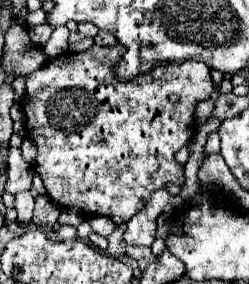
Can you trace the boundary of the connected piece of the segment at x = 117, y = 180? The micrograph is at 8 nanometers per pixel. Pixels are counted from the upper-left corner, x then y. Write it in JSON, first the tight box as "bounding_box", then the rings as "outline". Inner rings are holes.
{"bounding_box":[22,45,214,221],"outline":[[[112,45],[112,47],[92,47],[84,53],[64,53],[56,59],[50,59],[44,67],[40,67],[38,71],[32,71],[26,77],[26,99],[22,103],[22,109],[26,113],[26,129],[28,129],[28,137],[36,143],[38,147],[38,157],[36,157],[36,173],[42,177],[44,187],[48,197],[60,205],[60,207],[78,207],[82,209],[86,215],[104,215],[104,217],[116,217],[120,221],[128,221],[130,217],[134,217],[140,209],[144,209],[144,205],[150,201],[150,195],[162,187],[166,187],[166,183],[176,183],[182,185],[184,183],[184,167],[180,167],[174,161],[174,153],[188,145],[192,135],[194,135],[194,109],[200,101],[208,99],[214,83],[210,77],[210,69],[206,67],[206,63],[196,63],[196,61],[184,61],[184,63],[168,63],[164,67],[154,67],[148,73],[136,77],[133,81],[121,82],[116,81],[114,77],[114,65],[118,65],[118,61],[124,55],[124,47]]]}

